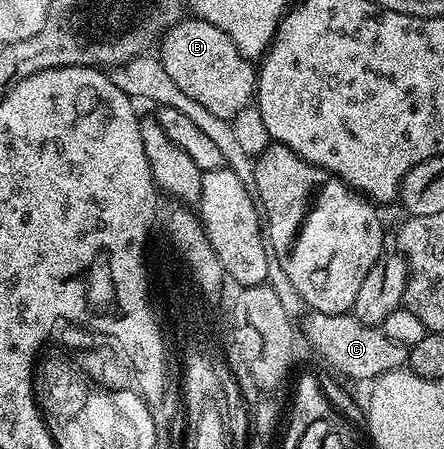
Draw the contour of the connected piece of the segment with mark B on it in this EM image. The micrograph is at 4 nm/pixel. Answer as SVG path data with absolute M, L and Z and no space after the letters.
M182 17L174 23L159 40L159 60L179 88L216 117L232 120L234 115L254 102L257 90L254 64L239 53L235 41L231 41L223 29L207 21Z

